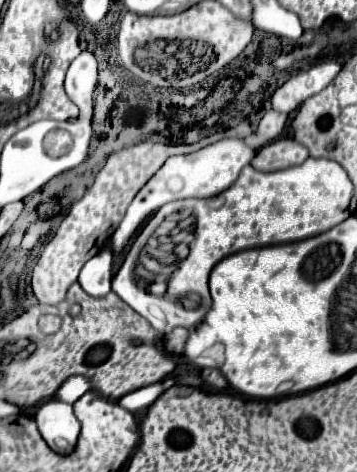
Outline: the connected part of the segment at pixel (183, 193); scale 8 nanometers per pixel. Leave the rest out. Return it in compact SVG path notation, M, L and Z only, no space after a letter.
M220 139L220 141L208 145L208 147L200 149L200 151L170 157L156 171L156 175L152 175L152 179L138 191L138 195L130 203L120 227L112 235L112 253L114 253L114 257L118 257L126 249L126 245L130 243L136 229L152 213L156 213L162 205L166 205L170 201L178 201L178 199L190 199L190 197L206 199L206 197L214 197L214 195L226 191L238 179L238 173L242 171L242 167L246 167L252 161L254 155L256 155L256 151L250 149L242 139Z

